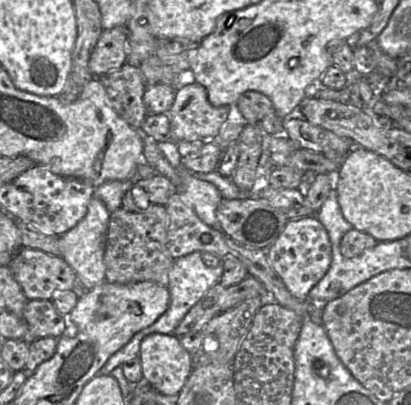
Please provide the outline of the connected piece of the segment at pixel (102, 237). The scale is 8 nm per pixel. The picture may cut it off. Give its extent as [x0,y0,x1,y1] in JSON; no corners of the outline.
[59,197,110,290]

